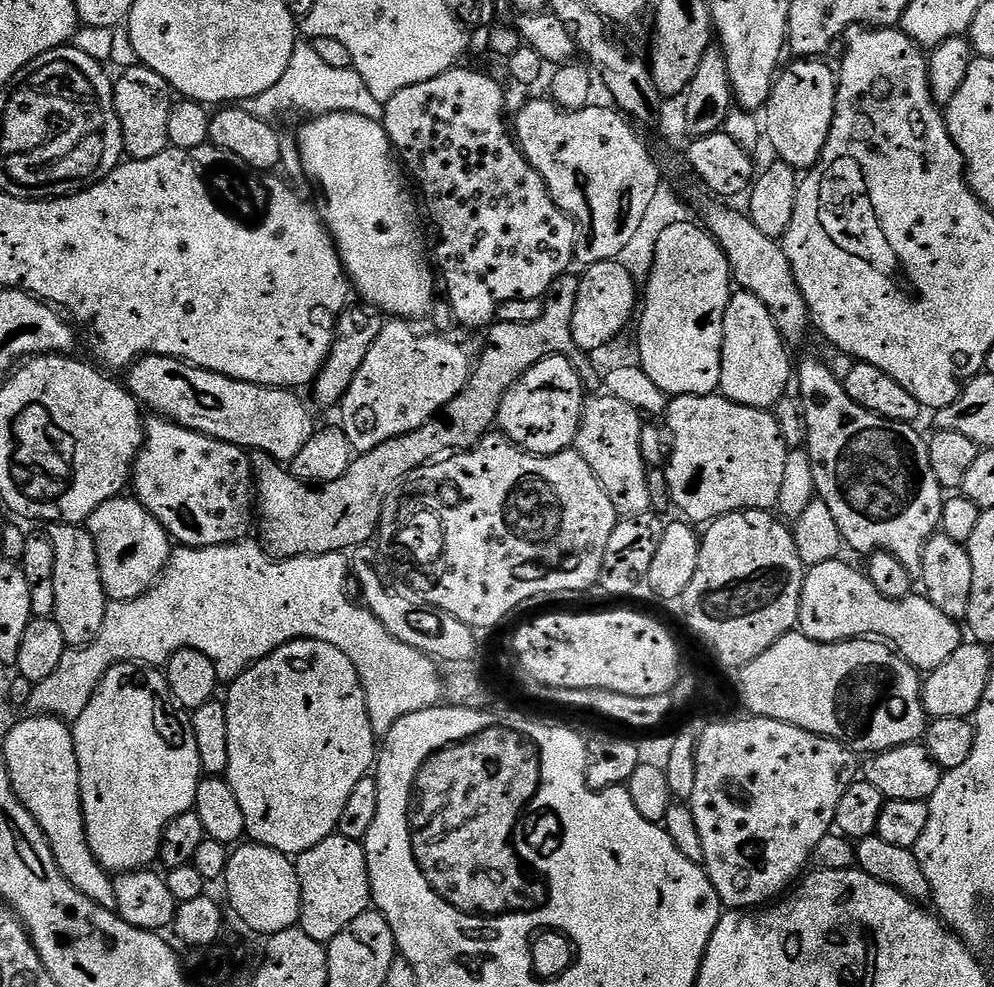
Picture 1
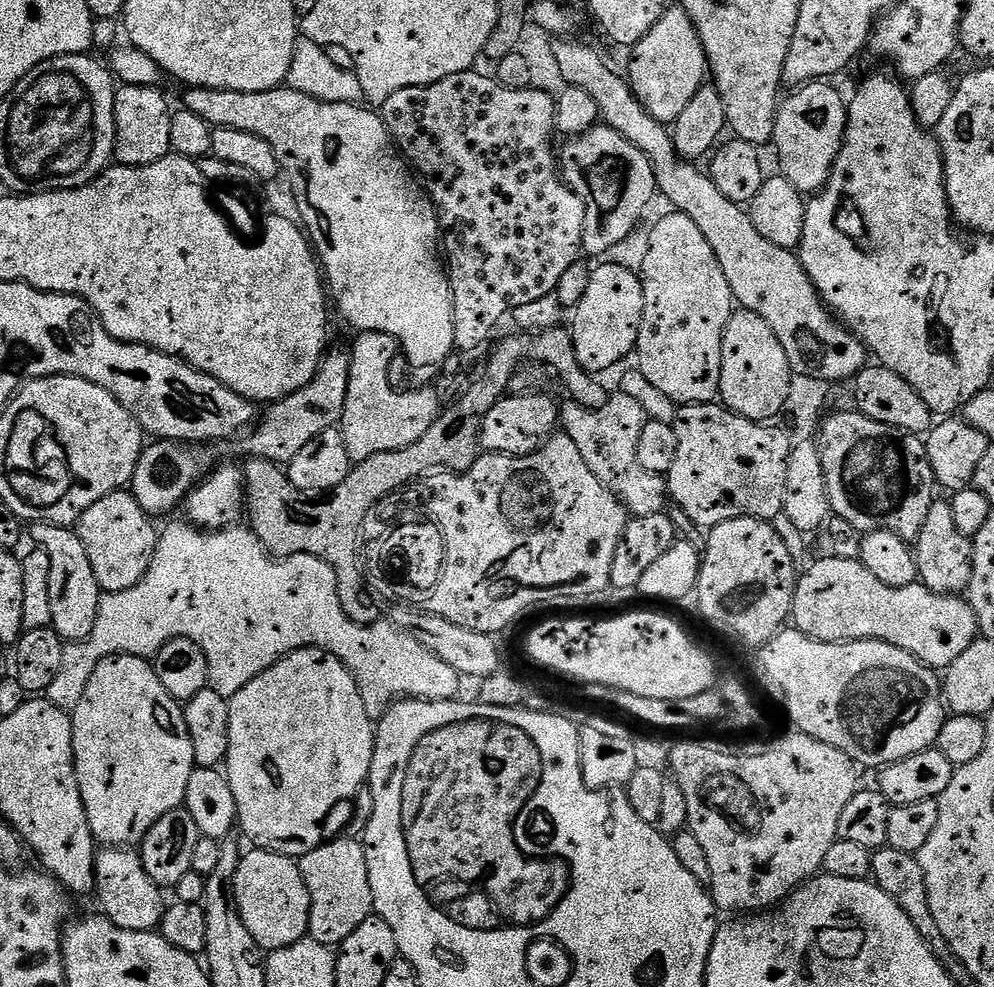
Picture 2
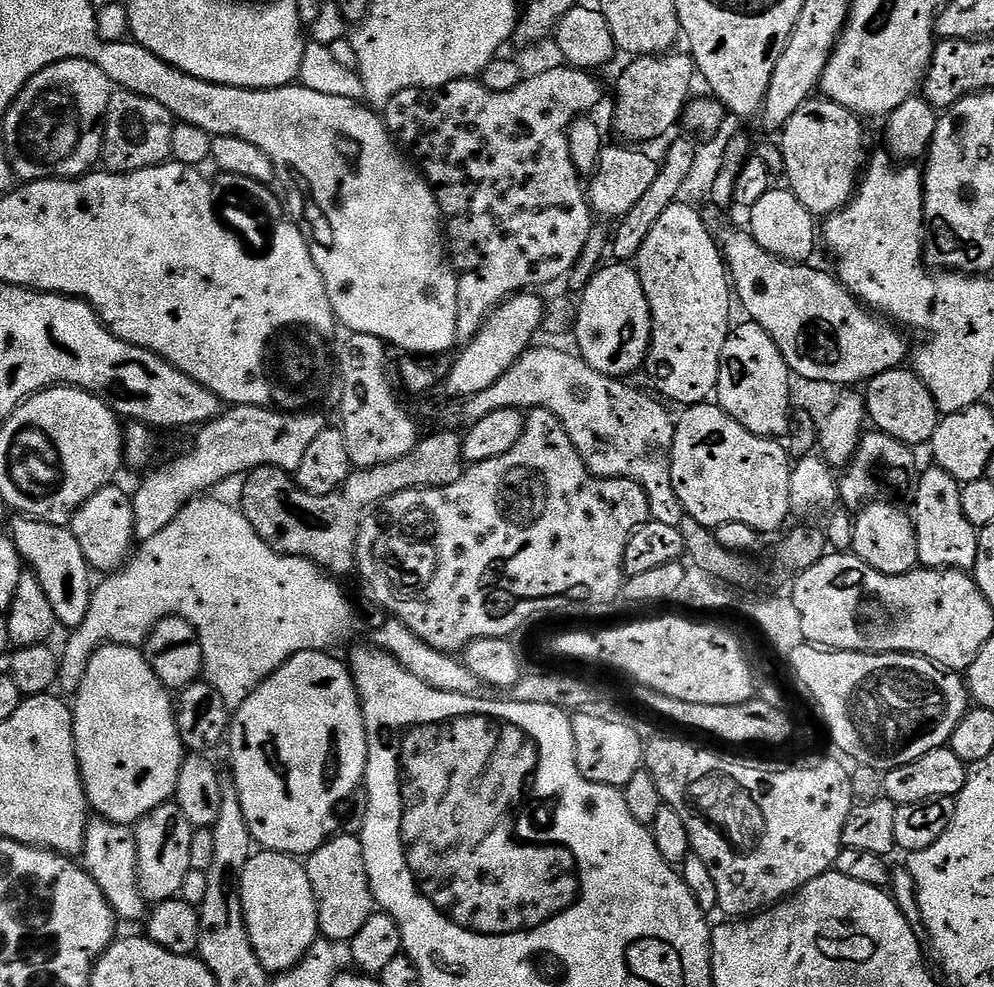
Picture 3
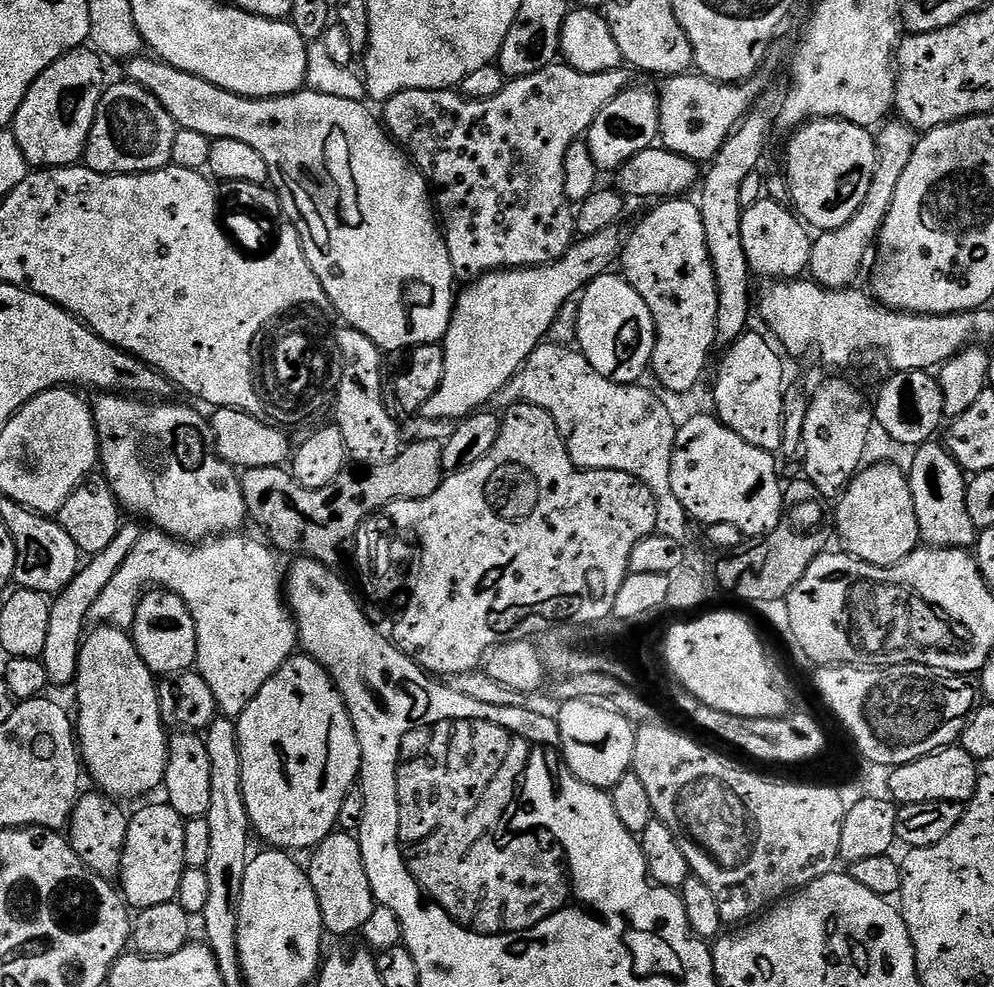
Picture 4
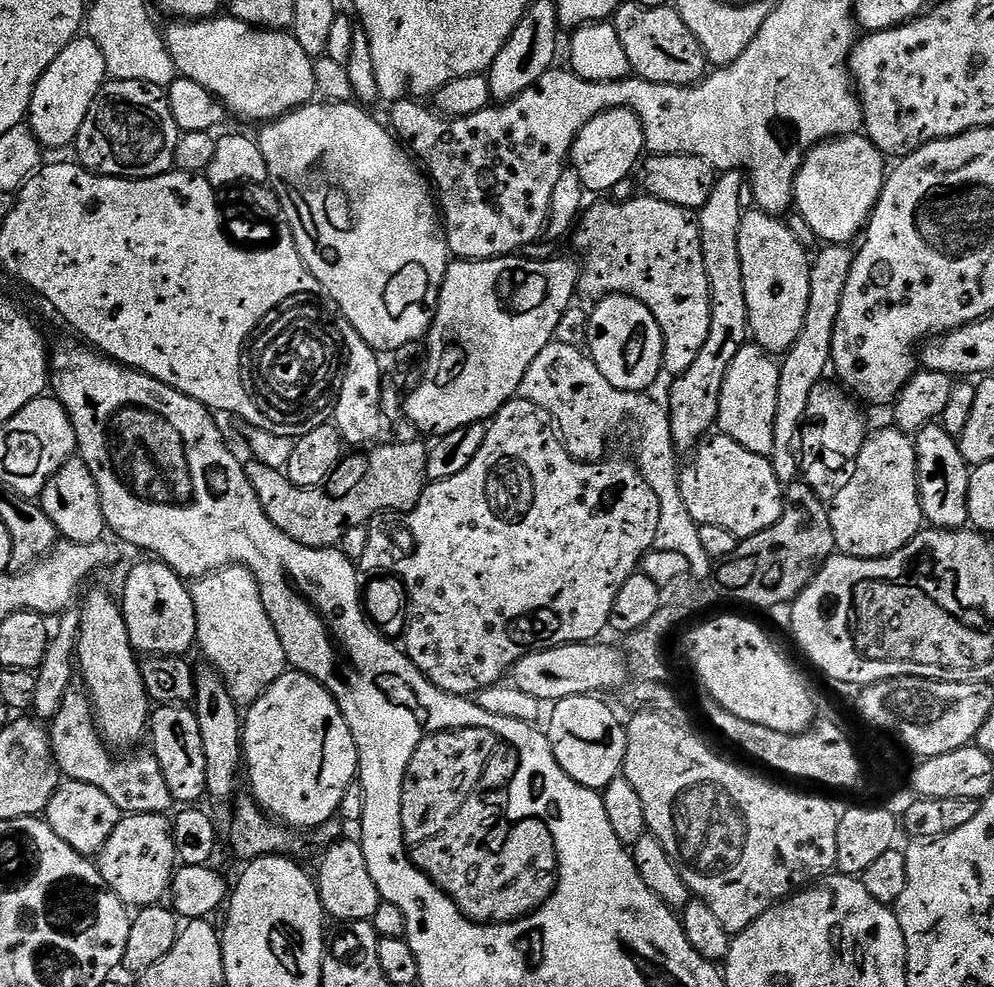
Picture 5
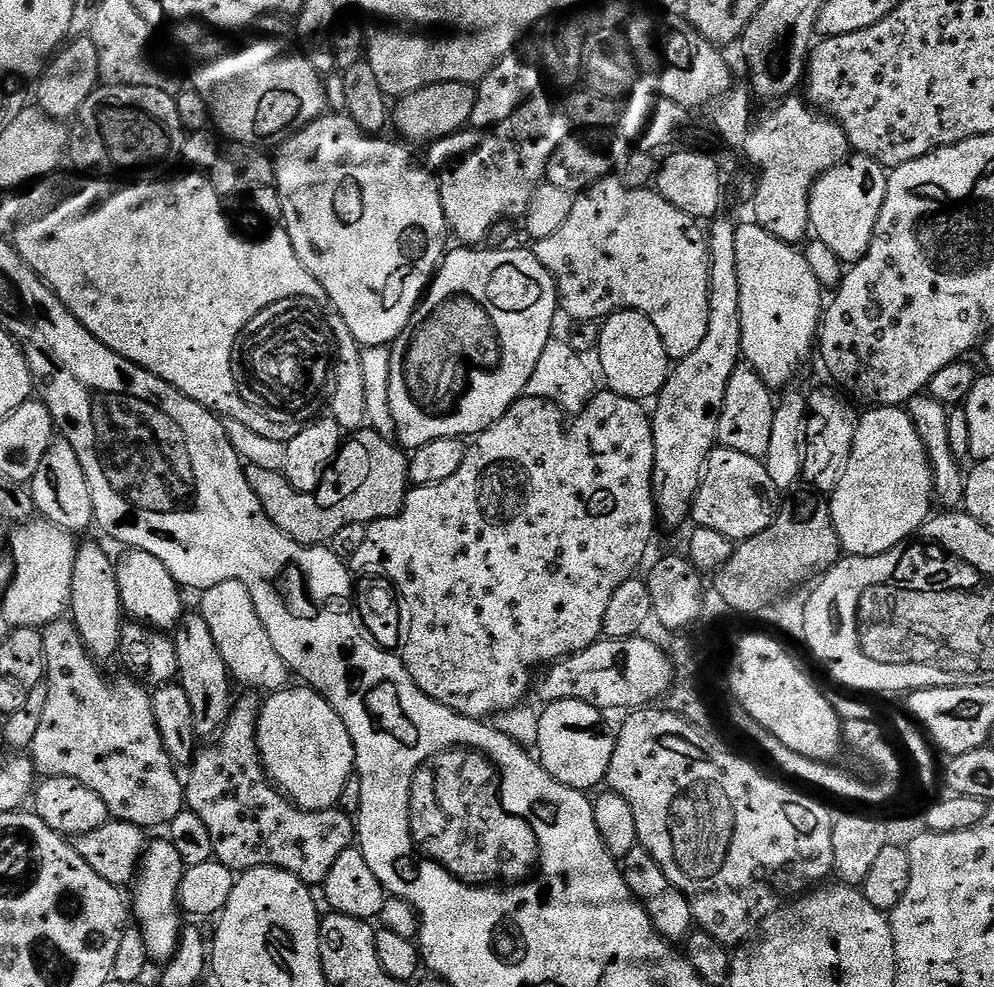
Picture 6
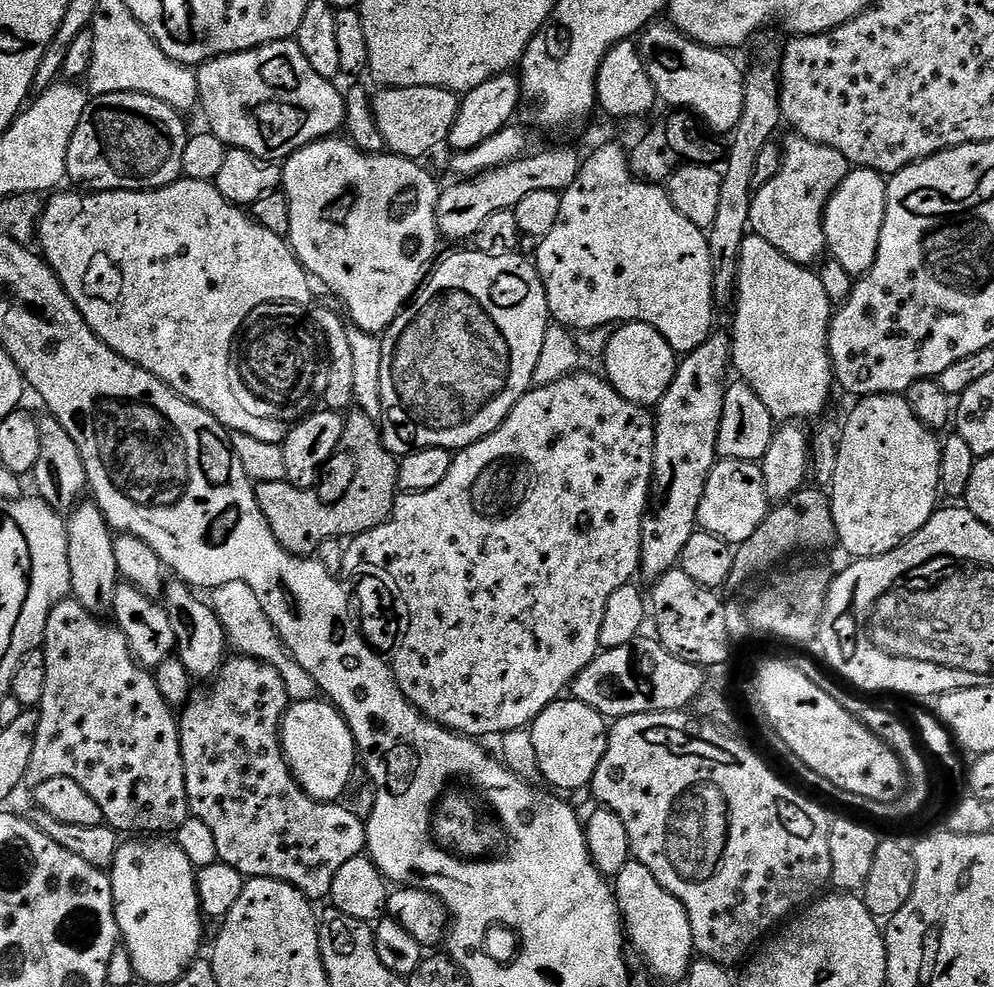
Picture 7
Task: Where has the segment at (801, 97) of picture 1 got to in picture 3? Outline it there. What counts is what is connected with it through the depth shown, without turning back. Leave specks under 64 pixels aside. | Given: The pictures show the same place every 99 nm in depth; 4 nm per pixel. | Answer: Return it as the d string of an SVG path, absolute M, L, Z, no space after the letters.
M810 98L794 110L779 133L778 147L784 156L783 175L788 176L787 187L817 218L827 218L840 211L856 195L858 181L866 167L864 132L860 124L861 117L838 106L838 102Z

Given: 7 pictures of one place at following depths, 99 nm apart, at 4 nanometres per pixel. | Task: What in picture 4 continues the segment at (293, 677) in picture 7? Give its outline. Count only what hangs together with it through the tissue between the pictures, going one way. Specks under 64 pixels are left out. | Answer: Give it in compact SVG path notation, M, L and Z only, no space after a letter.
M159 530L141 531L134 550L130 550L126 562L118 566L118 574L114 574L106 590L98 594L98 602L94 602L91 614L93 621L128 630L136 617L141 595L149 586L178 594L178 598L186 602L196 623L196 658L200 677L208 683L210 690L214 690L216 707L224 718L239 718L258 690L262 690L264 683L298 648L296 621L288 611L286 592L282 587L282 568L280 572L280 564L276 561L277 553L263 539L251 540L240 535L244 534L225 534L193 546Z

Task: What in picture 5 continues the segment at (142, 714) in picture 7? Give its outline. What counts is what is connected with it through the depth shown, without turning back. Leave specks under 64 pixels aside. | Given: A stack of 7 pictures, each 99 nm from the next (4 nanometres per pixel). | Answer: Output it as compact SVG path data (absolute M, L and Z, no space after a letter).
M69 690L62 698L62 708L48 728L52 753L61 777L86 782L86 786L98 786L98 790L103 790L124 814L171 813L174 801L170 786L166 786L166 778L162 778L162 766L158 766L156 755L150 750L144 750L129 751L124 754L129 756L120 757L105 744L100 731L96 729L96 717L92 715L92 701L87 691L76 691Z

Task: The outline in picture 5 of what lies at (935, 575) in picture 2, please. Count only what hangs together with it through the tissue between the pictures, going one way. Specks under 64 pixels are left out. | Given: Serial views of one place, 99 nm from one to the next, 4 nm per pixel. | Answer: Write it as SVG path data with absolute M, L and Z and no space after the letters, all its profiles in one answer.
M939 422L924 425L915 433L916 446L916 485L920 491L920 505L924 511L924 519L934 528L951 528L964 530L969 527L968 518L968 491L970 490L970 478L972 473L966 458L962 458L962 450L957 437L946 434L944 425Z

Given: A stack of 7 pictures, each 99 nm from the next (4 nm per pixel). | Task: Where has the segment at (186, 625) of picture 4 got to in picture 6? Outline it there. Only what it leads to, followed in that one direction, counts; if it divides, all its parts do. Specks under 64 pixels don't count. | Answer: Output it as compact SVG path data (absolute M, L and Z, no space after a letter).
M137 548L125 551L121 560L115 561L116 577L118 578L118 594L120 595L120 607L133 621L147 624L157 630L172 630L181 623L185 615L182 589L176 580L154 558L154 554L146 554Z

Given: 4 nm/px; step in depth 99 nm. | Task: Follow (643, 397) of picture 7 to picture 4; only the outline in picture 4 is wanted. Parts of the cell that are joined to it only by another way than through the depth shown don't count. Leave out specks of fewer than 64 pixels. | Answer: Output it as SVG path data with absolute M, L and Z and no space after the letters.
M612 275L594 278L583 289L579 297L576 344L578 351L588 359L590 366L594 366L594 370L598 370L598 374L602 374L602 378L610 378L619 384L640 384L652 366L656 345L654 318L642 294L638 294L623 275Z

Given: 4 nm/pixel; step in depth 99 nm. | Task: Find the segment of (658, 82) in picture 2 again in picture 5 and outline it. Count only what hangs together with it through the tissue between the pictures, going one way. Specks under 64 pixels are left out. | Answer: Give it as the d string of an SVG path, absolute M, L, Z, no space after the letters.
M615 108L598 114L598 118L582 126L572 144L570 168L578 174L578 178L582 178L585 193L608 194L614 186L618 186L618 182L629 179L635 168L637 171L645 152L644 131L638 114L634 114L628 108Z

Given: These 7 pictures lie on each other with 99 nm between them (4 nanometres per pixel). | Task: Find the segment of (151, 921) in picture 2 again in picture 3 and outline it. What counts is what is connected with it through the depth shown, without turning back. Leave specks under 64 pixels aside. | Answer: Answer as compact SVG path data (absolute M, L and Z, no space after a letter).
M103 818L89 819L84 835L82 867L94 878L98 890L110 902L112 913L121 921L140 920L146 916L146 901L138 886L138 846L135 831L129 825Z

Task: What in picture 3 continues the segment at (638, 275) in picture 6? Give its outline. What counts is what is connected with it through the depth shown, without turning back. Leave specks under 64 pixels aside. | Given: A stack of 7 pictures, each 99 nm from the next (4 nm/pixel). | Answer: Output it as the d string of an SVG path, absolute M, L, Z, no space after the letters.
M684 203L671 204L666 214L654 222L654 230L646 234L642 250L634 257L634 267L640 275L652 315L652 341L648 343L646 373L665 401L691 406L705 403L715 393L722 346L726 346L730 331L728 315L732 312L732 302L734 306L734 288L717 237L708 229L707 222Z

